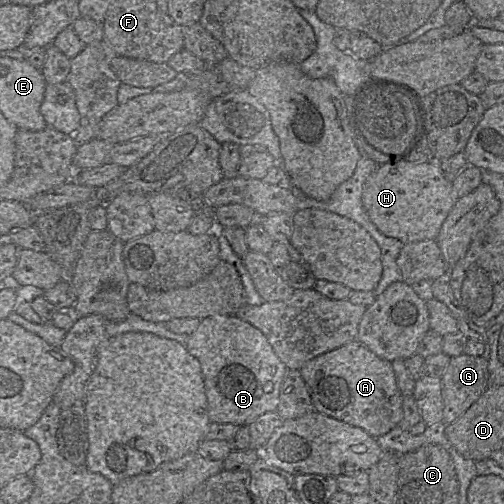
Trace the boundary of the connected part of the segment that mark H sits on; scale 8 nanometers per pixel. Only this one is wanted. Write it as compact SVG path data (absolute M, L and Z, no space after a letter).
M409 159L378 166L365 181L362 193L365 211L378 230L385 236L398 239L404 245L435 240L457 200L452 182L445 177L438 162L411 162Z

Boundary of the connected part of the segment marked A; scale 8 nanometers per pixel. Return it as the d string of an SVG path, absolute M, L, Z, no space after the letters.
M353 340L306 362L300 374L310 394L313 411L361 428L374 438L399 426L402 400L392 362L379 358L364 344Z

